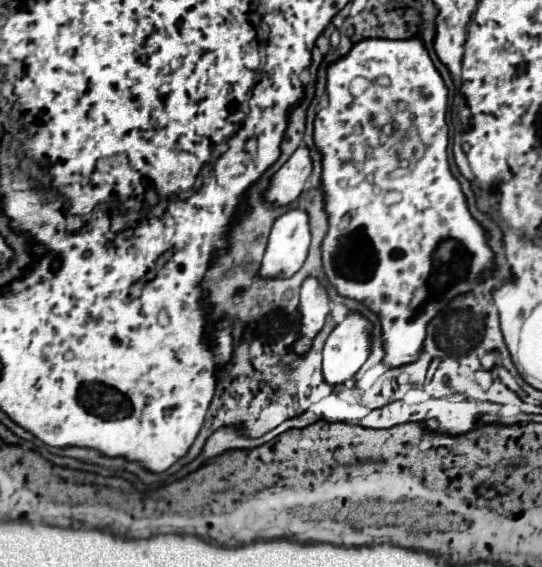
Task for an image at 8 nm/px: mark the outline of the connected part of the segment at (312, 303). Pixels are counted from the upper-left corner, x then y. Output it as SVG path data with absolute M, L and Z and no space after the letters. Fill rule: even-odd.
M309 276L301 286L301 338L295 342L293 350L297 354L303 354L311 346L311 338L323 328L325 318L329 314L329 296L327 290L321 286L321 282L315 276Z

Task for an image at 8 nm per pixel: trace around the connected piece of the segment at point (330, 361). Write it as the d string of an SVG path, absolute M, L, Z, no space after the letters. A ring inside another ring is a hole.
M355 310L331 330L323 348L323 376L327 382L339 384L357 374L371 354L371 334L371 320Z

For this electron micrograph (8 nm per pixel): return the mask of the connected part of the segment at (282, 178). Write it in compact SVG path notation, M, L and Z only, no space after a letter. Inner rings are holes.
M301 144L293 156L283 164L283 168L273 176L271 186L267 190L269 202L275 204L291 204L305 188L305 182L313 170L313 160L309 148Z

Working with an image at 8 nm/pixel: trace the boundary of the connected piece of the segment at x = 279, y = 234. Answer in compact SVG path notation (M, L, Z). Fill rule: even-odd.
M301 208L287 210L275 220L271 228L267 252L263 256L259 274L263 274L263 278L283 278L295 274L307 258L309 242L311 232L307 212Z

